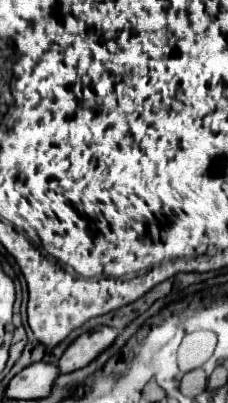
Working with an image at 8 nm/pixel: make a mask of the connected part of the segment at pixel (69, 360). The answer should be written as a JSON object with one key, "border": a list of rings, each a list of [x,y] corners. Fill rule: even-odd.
{"border":[[[98,326],[92,332],[86,332],[82,336],[78,336],[60,356],[58,360],[58,370],[60,374],[66,372],[74,372],[78,368],[84,368],[86,364],[90,364],[104,348],[108,348],[116,338],[114,328],[108,326]]]}

